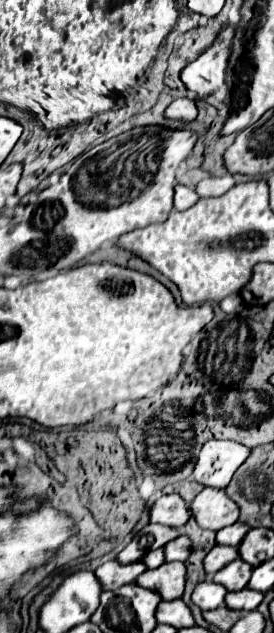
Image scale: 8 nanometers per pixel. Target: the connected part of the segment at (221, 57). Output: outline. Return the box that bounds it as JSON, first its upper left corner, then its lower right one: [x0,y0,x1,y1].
[182,22,236,98]

